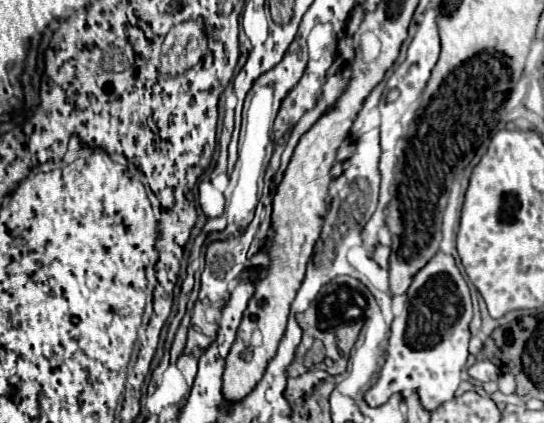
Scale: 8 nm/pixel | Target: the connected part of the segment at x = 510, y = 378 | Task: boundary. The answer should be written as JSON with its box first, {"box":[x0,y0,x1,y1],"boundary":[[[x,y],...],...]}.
{"box":[498,373,516,394],"boundary":[[[510,373],[502,374],[498,381],[498,388],[503,394],[513,393],[516,388],[514,376]]]}

